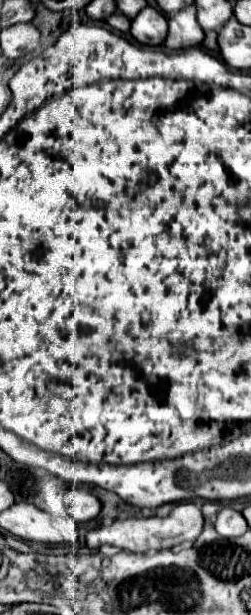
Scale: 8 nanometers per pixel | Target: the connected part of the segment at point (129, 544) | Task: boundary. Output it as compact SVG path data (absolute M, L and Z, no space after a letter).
M177 503L167 517L127 517L115 519L109 527L101 527L97 531L87 533L87 545L99 547L101 543L115 545L123 551L131 553L145 553L149 549L169 549L185 541L195 541L203 529L203 515L195 503Z

